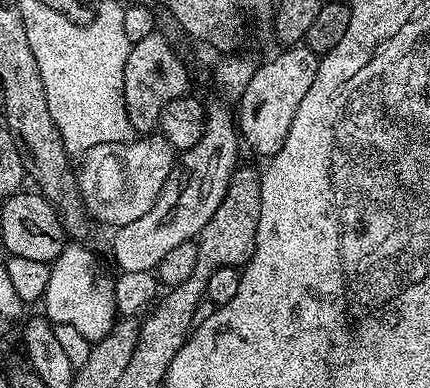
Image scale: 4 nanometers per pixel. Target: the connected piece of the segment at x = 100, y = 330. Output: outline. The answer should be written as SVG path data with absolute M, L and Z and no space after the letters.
M70 242L59 256L50 264L48 290L44 297L44 315L51 324L72 326L92 342L103 340L114 329L116 309L114 307L114 290L109 279L94 273L90 265L90 252L81 248L81 243Z

